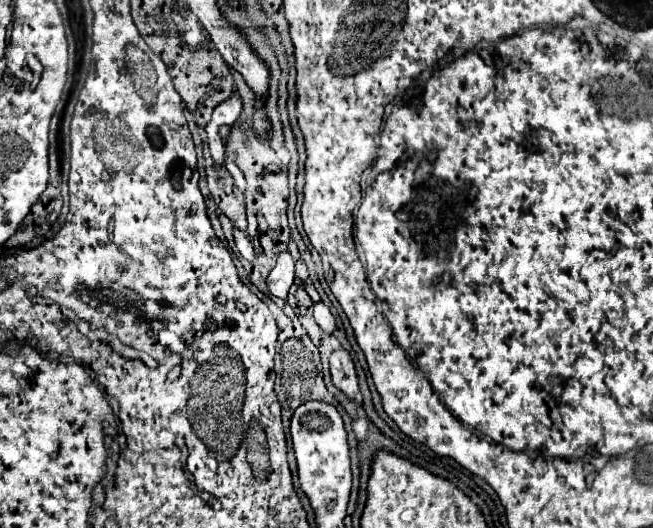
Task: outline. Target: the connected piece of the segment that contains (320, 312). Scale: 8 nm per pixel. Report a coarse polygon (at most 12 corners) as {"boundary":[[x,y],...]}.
{"boundary":[[314,304],[314,320],[328,334],[336,320],[326,304]]}

